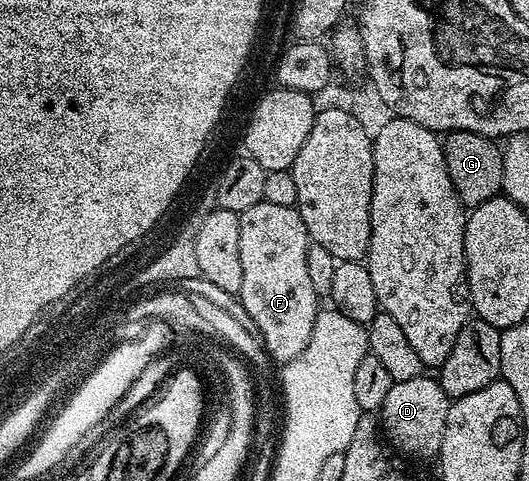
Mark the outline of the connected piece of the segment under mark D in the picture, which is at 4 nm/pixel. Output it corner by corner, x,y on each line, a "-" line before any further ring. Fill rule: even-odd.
422,374
410,380
392,383
385,404
379,411
379,420
384,433
389,434
397,447
415,456
433,458
438,455
444,438
445,420
451,403
438,379

